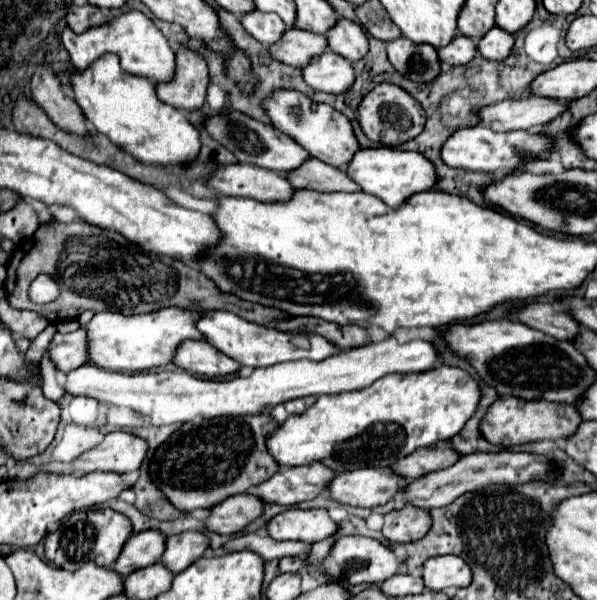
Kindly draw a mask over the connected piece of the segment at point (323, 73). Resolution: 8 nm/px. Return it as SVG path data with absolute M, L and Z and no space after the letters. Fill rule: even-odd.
M326 50L320 58L312 58L312 62L302 68L302 74L316 92L326 94L344 94L356 80L352 62L332 50Z

